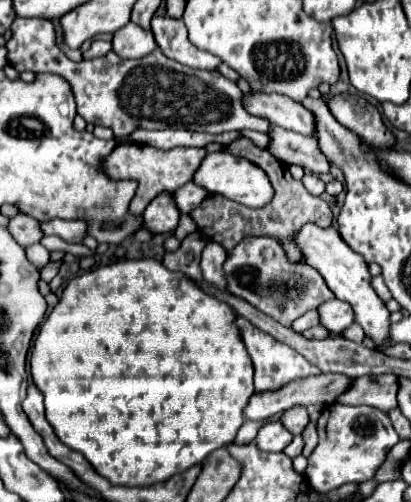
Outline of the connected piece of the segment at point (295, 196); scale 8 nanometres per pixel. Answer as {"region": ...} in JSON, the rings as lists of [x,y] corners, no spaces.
{"region":[[[246,137],[236,139],[234,143],[228,145],[228,151],[242,151],[244,157],[252,159],[258,167],[262,167],[268,173],[268,177],[272,179],[272,185],[276,189],[274,201],[260,211],[252,211],[248,207],[242,207],[240,203],[232,203],[232,201],[224,199],[222,195],[208,195],[208,199],[204,199],[204,203],[200,203],[200,207],[196,207],[190,213],[198,225],[198,231],[208,241],[214,241],[214,243],[220,241],[220,245],[228,253],[234,249],[234,245],[238,245],[238,241],[242,241],[248,235],[266,235],[266,237],[276,239],[284,247],[284,251],[292,263],[302,263],[304,255],[302,255],[300,247],[296,245],[294,237],[304,223],[316,223],[318,227],[330,227],[332,225],[332,211],[330,211],[328,203],[322,197],[310,195],[306,191],[306,187],[302,185],[302,181],[292,179],[290,171],[282,163],[278,163],[272,155],[268,155],[266,149],[258,149],[250,139],[246,139]]]}

